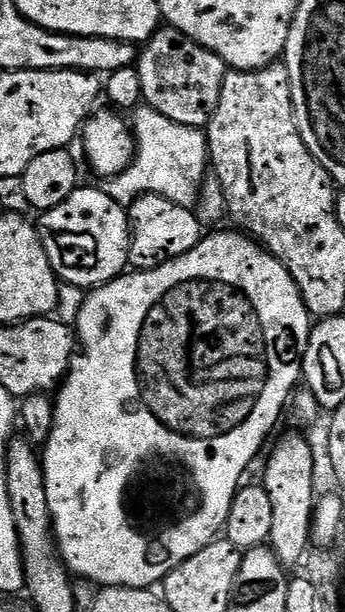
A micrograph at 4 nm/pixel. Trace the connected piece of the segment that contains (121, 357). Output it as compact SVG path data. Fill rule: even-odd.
M210 232L210 233L207 233L207 234L206 234L206 235L205 235L205 237L203 237L203 239L202 239L202 241L201 241L201 242L198 242L198 243L197 243L197 244L196 244L196 248L192 248L192 249L191 249L191 250L190 250L190 251L188 251L188 252L187 252L187 254L185 254L185 255L184 255L184 256L176 256L176 257L175 257L175 258L169 258L169 260L168 260L168 261L167 261L167 262L161 262L161 264L159 264L159 266L151 266L151 267L149 267L149 268L147 268L147 269L145 269L145 270L134 270L134 271L133 271L133 272L123 272L123 273L121 273L121 274L119 274L119 275L118 275L118 277L117 277L117 278L114 278L114 279L113 279L113 280L111 280L111 281L110 281L110 282L105 282L105 284L104 284L104 285L102 285L102 286L95 286L95 287L93 287L93 289L91 289L91 290L90 290L90 291L89 291L89 293L87 293L87 294L86 294L86 295L85 295L85 298L84 298L84 300L83 300L83 306L82 306L82 307L81 307L81 308L80 308L80 310L79 310L79 314L78 314L78 320L77 320L77 323L76 323L76 342L77 342L77 345L78 345L78 346L79 346L79 347L80 347L80 352L78 352L78 353L75 353L75 355L74 355L74 357L73 357L73 358L71 358L71 359L70 359L70 369L69 369L69 370L67 370L67 372L66 372L66 376L65 376L65 379L64 379L64 381L63 381L63 382L62 382L62 383L61 383L61 386L60 386L60 389L59 389L59 390L58 390L58 391L57 391L57 394L56 394L56 397L55 397L55 398L54 398L54 423L53 423L53 424L52 424L52 432L51 432L51 433L50 433L50 435L49 435L49 436L48 436L48 440L47 440L47 441L46 441L46 444L45 444L45 446L43 446L43 447L41 447L41 450L40 450L40 457L41 457L41 459L42 459L42 471L43 471L43 472L44 472L44 484L45 484L45 485L46 485L46 487L47 487L47 488L48 488L48 512L49 512L49 513L50 513L50 515L51 515L51 516L52 516L52 520L53 520L53 521L54 521L54 541L55 541L55 542L57 542L57 544L58 544L58 553L59 553L59 554L61 554L61 555L62 555L62 563L64 563L64 564L65 564L65 565L66 565L66 568L67 568L67 570L69 570L69 571L70 571L70 573L71 573L71 575L73 575L73 577L74 577L74 578L75 578L75 579L78 579L78 580L81 580L81 579L86 579L86 580L87 580L87 581L89 581L89 582L90 582L90 583L91 583L91 584L93 584L93 585L94 585L94 586L95 586L95 587L98 587L98 588L105 588L105 587L108 587L108 586L123 586L123 587L124 587L124 588L136 588L136 589L137 589L137 590L149 590L149 589L151 589L151 588L154 588L154 587L157 587L157 586L158 586L158 585L159 585L159 583L161 583L161 581L162 581L162 579L163 579L163 578L166 578L166 577L167 577L167 576L168 576L168 572L172 572L172 571L173 571L173 570L174 570L174 569L176 569L176 568L177 568L177 567L178 567L178 566L179 566L179 565L180 565L180 564L184 564L184 560L188 560L188 556L196 556L196 552L200 552L200 548L204 548L204 547L205 547L205 546L207 546L207 545L208 545L208 544L212 544L212 543L213 543L213 542L215 542L215 541L216 541L216 539L217 539L217 538L218 538L218 537L219 537L219 535L221 535L221 534L222 534L222 533L223 533L223 531L225 531L225 529L226 529L226 521L227 521L227 520L228 520L228 512L229 512L229 511L230 511L230 509L231 509L231 508L232 508L232 500L233 500L233 499L234 499L234 497L235 497L235 496L236 496L236 492L237 492L237 491L238 491L238 488L239 488L239 486L241 486L241 485L243 485L243 482L244 482L244 479L245 479L245 478L242 478L242 477L244 477L244 476L245 476L245 474L246 474L246 469L248 469L248 468L249 468L249 466L250 466L250 465L252 465L252 464L253 464L253 462L254 462L254 457L256 457L256 456L257 456L257 454L258 454L258 453L260 453L260 452L261 452L261 450L262 450L262 445L264 445L264 444L265 444L265 442L266 442L266 437L268 437L268 436L269 436L269 434L270 434L270 433L272 433L272 432L273 432L273 430L274 430L274 425L276 425L276 424L277 424L277 422L278 422L278 417L280 417L280 416L281 416L281 414L282 414L282 409L284 409L284 408L285 408L285 406L286 406L286 409L287 409L287 406L288 406L288 403L289 403L289 402L290 402L290 401L291 401L291 398L292 398L292 395L293 395L293 394L294 394L294 393L295 393L295 390L296 390L296 387L297 387L297 386L298 386L298 385L299 385L299 382L300 382L300 379L301 379L301 378L302 378L302 377L303 377L303 373L302 373L302 358L303 358L303 356L305 356L305 355L306 355L306 349L307 349L307 348L308 348L308 340L309 340L309 339L310 339L310 331L311 331L311 329L312 329L312 315L310 315L310 314L309 314L309 312L307 312L307 311L306 311L306 305L305 305L305 304L304 304L304 300L303 300L303 299L302 299L302 297L301 297L301 296L300 296L300 292L299 292L299 291L298 291L298 289L297 289L297 288L296 288L296 284L295 284L295 283L294 283L294 281L293 281L293 280L292 280L292 276L291 276L291 275L290 275L290 274L289 274L289 272L287 272L287 271L286 271L286 269L285 269L285 268L284 268L284 264L280 264L280 263L279 263L279 262L278 262L278 259L277 259L277 258L273 258L273 257L272 257L272 256L271 256L271 254L270 254L270 251L269 251L269 250L267 250L267 249L265 249L265 248L263 248L263 247L262 247L262 246L261 246L261 245L259 245L259 243L258 243L258 242L257 242L257 241L255 241L255 239L254 239L254 238L253 238L253 237L250 237L250 236L247 236L247 235L246 235L246 234L245 234L245 233L242 233L242 232L237 232L237 233L238 233L238 234L212 234L212 233L216 233L216 232ZM152 452L165 452L165 454L170 454L170 453L171 453L171 452L173 452L173 454L182 454L182 458L183 458L183 460L184 460L184 461L185 461L185 462L190 462L190 466L191 466L191 467L192 467L192 468L193 468L193 470L194 470L194 474L198 474L198 486L202 486L202 510L198 510L198 518L190 518L190 522L182 522L182 526L178 526L178 530L170 530L170 534L162 534L162 538L154 538L154 542L146 542L146 538L138 538L138 534L134 534L134 530L130 530L130 526L126 526L126 518L122 518L122 486L123 486L123 485L124 485L124 483L125 483L125 482L126 482L126 474L130 474L130 470L134 470L134 462L138 462L138 461L139 461L139 460L140 460L140 459L142 459L142 454L150 454L150 453L152 453Z

